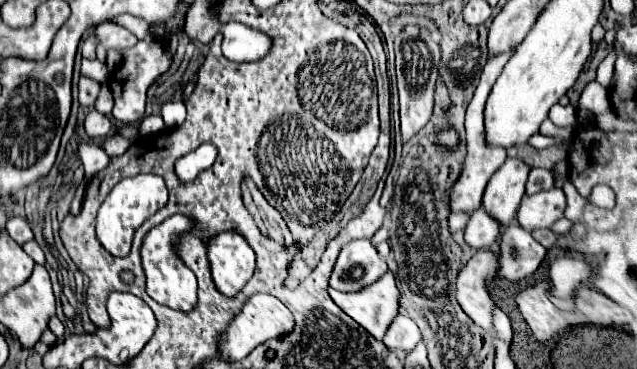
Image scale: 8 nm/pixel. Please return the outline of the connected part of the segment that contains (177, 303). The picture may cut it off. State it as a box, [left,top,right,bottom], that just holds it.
[141,215,198,312]

